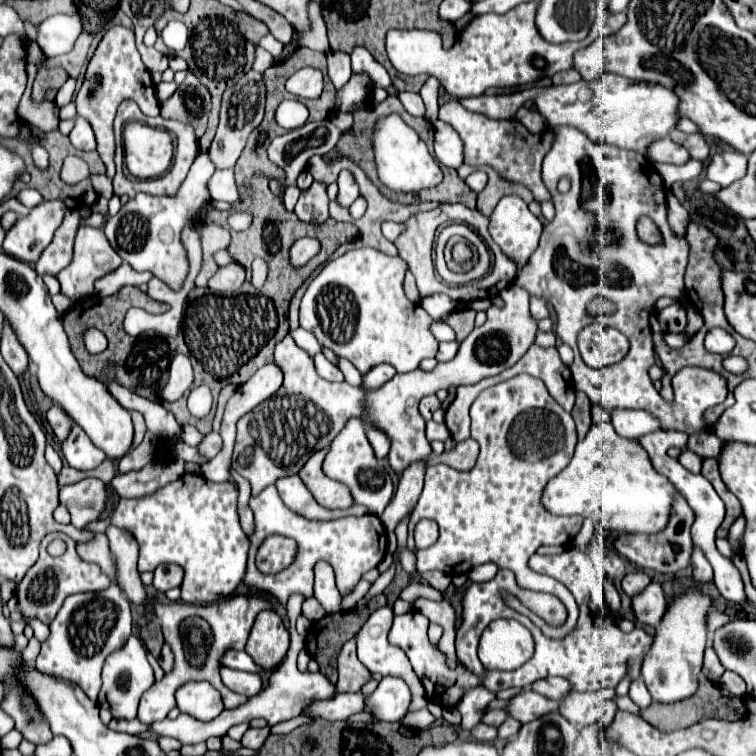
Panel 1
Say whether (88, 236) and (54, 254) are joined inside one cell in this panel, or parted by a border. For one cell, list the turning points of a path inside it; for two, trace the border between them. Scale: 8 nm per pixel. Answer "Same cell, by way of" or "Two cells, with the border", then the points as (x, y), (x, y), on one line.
Two cells, with the border (56, 277), (61, 271), (63, 271), (63, 269), (66, 269), (68, 266), (70, 266), (71, 261), (73, 261), (74, 242), (80, 227)

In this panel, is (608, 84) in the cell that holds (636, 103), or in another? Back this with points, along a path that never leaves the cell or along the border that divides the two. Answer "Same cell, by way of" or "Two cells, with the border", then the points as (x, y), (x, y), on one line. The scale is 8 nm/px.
Same cell, by way of (622, 95)

